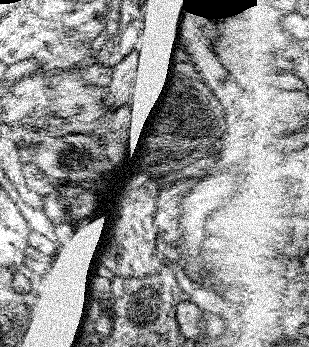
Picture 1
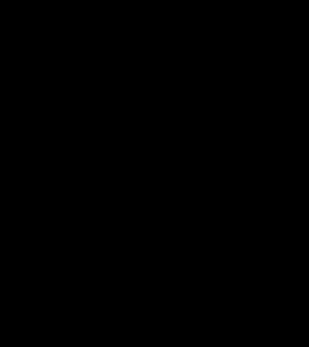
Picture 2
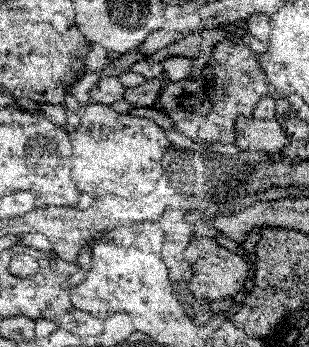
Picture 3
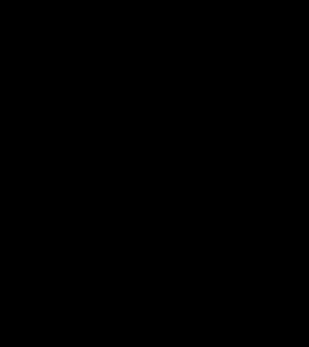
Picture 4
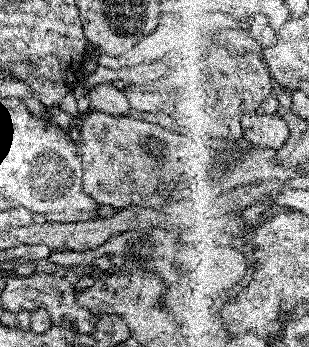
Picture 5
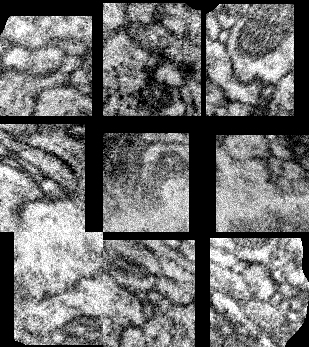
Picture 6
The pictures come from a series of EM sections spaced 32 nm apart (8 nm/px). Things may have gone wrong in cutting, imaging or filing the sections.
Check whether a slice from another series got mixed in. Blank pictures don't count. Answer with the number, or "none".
none

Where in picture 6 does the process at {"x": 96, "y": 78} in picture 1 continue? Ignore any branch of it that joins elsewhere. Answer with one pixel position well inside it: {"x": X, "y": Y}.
{"x": 80, "y": 80}

